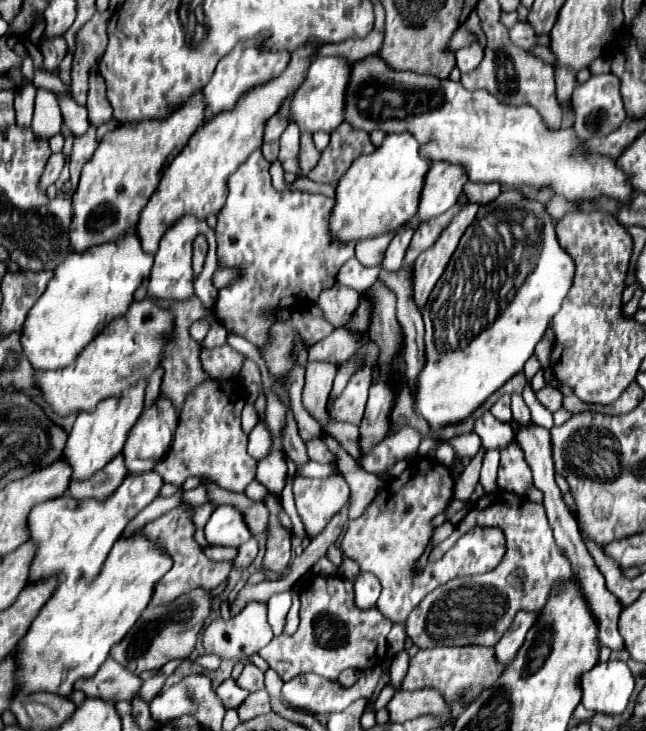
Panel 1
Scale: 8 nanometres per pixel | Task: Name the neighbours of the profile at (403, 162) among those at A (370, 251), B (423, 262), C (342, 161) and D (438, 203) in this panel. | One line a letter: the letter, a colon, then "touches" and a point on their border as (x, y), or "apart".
A: touches (375, 236)
B: apart
C: touches (353, 162)
D: touches (421, 189)

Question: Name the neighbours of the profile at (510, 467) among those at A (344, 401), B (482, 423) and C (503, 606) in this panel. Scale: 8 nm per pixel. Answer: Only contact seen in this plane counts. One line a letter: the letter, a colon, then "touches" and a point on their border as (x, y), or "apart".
A: apart
B: touches (508, 444)
C: touches (512, 492)

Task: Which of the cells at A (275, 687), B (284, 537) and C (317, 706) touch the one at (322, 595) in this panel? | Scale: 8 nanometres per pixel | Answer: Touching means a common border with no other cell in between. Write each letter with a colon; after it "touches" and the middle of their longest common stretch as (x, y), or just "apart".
A: touches (278, 674)
B: apart
C: touches (314, 674)

